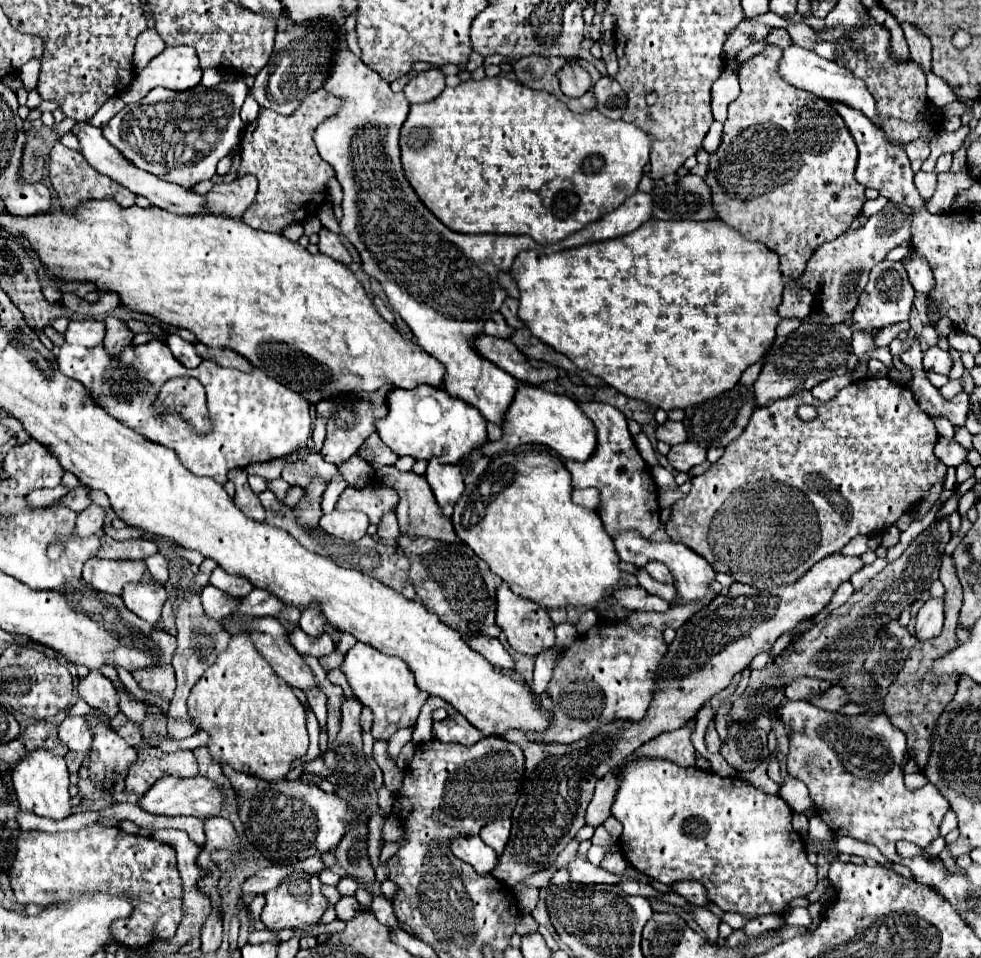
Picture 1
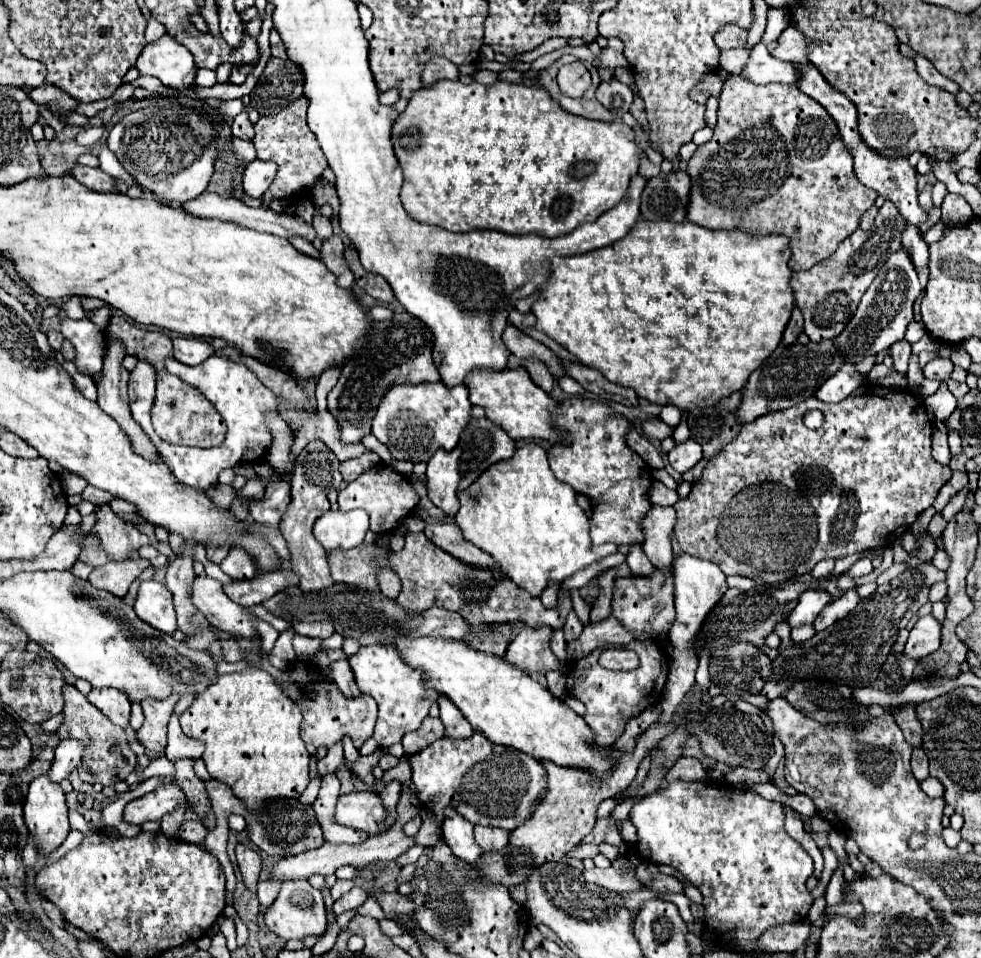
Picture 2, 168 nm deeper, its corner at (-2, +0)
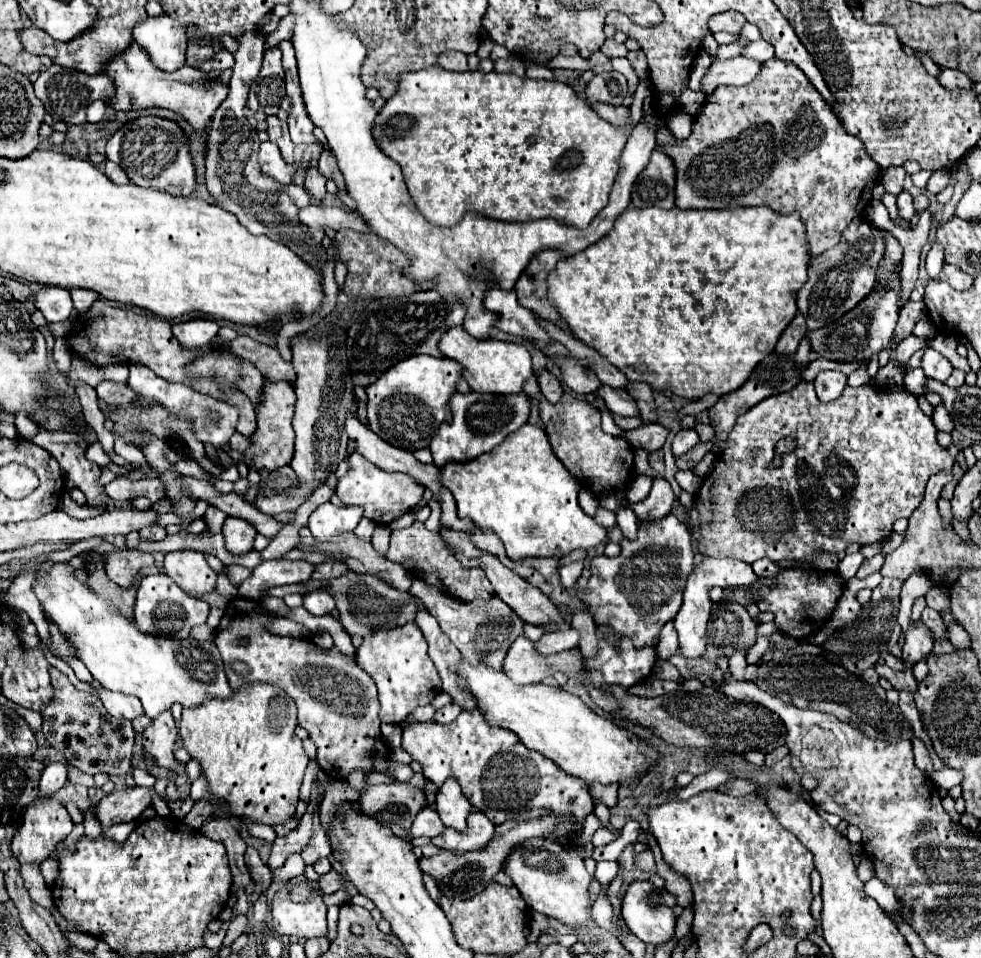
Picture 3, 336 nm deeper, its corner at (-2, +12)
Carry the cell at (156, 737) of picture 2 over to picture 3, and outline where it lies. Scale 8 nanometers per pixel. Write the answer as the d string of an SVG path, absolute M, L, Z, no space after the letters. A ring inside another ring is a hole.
M164 711L162 715L158 715L152 721L152 727L148 727L144 731L144 739L142 739L142 747L144 753L148 753L156 765L174 771L176 769L176 761L174 761L174 741L176 741L176 725L172 719L170 711Z

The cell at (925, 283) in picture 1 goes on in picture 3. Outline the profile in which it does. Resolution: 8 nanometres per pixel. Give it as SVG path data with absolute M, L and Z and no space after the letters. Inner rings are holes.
M902 191L898 195L898 215L904 217L906 221L914 219L914 209L912 209L912 195L908 191Z

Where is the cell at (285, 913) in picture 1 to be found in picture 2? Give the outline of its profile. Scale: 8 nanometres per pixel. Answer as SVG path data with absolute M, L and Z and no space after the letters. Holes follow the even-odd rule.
M306 879L284 881L276 901L264 913L266 927L282 939L304 939L306 935L322 935L326 929L326 909L324 899L318 889L314 889Z

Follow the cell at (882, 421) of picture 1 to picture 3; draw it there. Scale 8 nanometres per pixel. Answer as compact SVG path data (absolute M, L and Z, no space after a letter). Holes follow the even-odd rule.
M798 383L794 387L794 391L786 391L780 395L772 395L766 397L764 401L760 401L758 405L754 405L752 409L748 409L744 415L738 417L736 427L730 431L728 435L728 443L726 449L722 451L722 455L718 457L716 467L712 469L712 473L704 479L700 491L696 493L696 507L700 511L700 537L702 541L698 543L698 549L702 555L710 555L710 557L734 557L746 563L754 563L762 557L770 557L772 561L780 561L780 559L800 559L806 557L810 553L816 551L828 551L828 553L840 553L844 551L850 543L858 543L858 545L870 545L870 543L882 543L884 539L890 537L892 533L892 523L900 517L910 517L914 513L914 509L918 509L918 505L924 499L924 489L926 483L932 475L944 471L944 469L952 469L954 459L950 457L950 453L946 449L942 449L936 441L936 431L934 431L934 423L930 417L926 417L922 413L922 409L918 407L918 401L912 393L908 391L890 391L890 389L878 389L876 385L866 385L866 387L846 387L842 391L842 395L836 401L830 403L822 403L816 397L814 385L812 383ZM784 437L794 437L798 441L798 447L794 453L776 457L774 455L774 447L780 439Z

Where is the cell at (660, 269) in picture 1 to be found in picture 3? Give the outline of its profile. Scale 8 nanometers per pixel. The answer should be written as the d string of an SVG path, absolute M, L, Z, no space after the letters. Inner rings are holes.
M628 207L616 221L608 235L598 243L586 247L584 251L564 257L556 263L556 269L548 275L550 299L562 311L562 317L570 325L570 331L588 347L596 349L606 357L614 367L618 367L630 381L644 381L652 389L672 391L678 397L700 399L706 393L726 395L736 391L746 383L754 367L774 351L776 341L782 331L796 317L796 293L806 283L808 263L810 263L810 245L806 243L806 227L800 221L798 213L780 215L770 207L738 207L738 209L660 209L660 207Z

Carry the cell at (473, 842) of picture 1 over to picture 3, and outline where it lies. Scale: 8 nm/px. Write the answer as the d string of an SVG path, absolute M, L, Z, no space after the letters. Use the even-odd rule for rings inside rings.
M446 779L446 783L436 793L436 811L446 827L464 831L466 829L466 817L472 811L472 805L460 791L458 779Z

